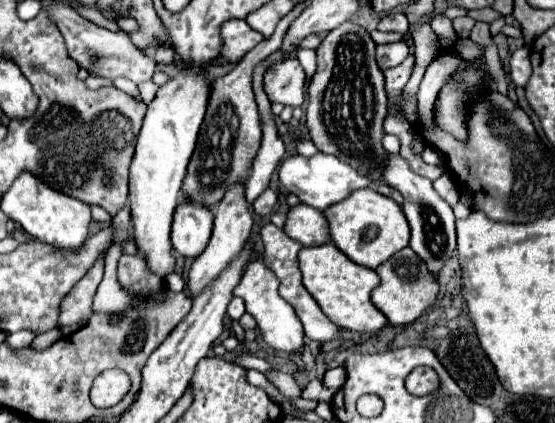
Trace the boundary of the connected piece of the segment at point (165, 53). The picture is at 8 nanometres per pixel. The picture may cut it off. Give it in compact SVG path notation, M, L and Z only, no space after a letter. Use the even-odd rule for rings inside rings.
M171 43L158 46L155 51L155 61L163 65L173 65L174 56Z

